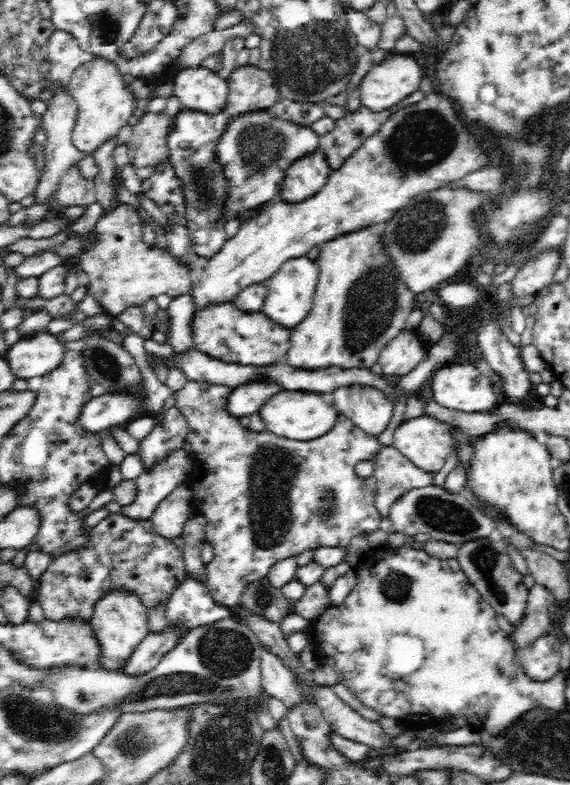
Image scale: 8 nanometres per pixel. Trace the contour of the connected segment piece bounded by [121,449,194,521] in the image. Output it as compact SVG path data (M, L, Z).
M184 449L175 450L172 455L168 455L162 462L154 465L151 471L144 471L135 478L136 498L131 504L122 505L122 516L131 520L149 520L165 496L171 494L172 490L183 481L190 481L193 471L192 454L188 454Z

